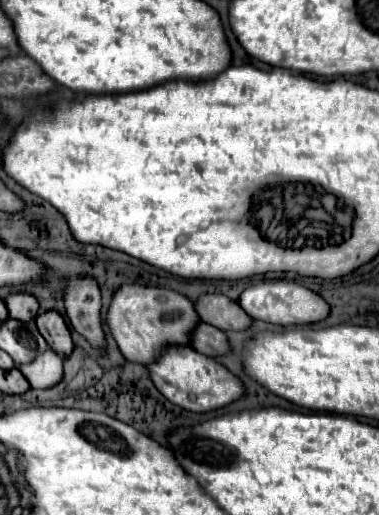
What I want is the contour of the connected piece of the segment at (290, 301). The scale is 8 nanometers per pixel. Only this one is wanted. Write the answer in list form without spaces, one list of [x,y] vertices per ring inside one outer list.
[[[265,281],[247,287],[241,297],[239,305],[251,319],[261,319],[273,325],[303,325],[303,323],[315,323],[329,315],[329,305],[311,289],[291,283],[291,281]]]

